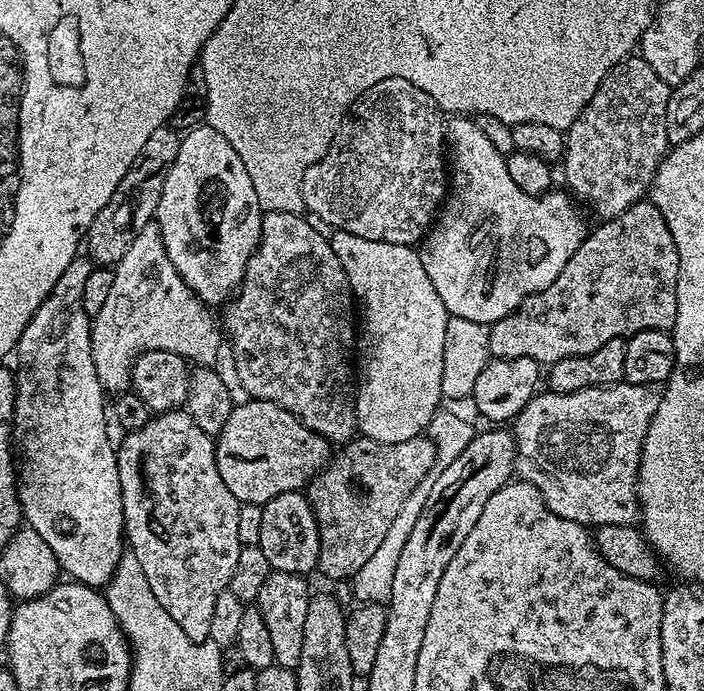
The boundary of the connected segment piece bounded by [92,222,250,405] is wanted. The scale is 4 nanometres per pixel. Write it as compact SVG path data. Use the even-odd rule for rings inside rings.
M155 222L142 226L138 238L130 242L130 250L126 250L126 254L122 254L122 258L114 266L114 286L110 286L106 303L92 320L94 366L98 370L98 378L102 382L105 393L119 394L131 385L132 362L143 352L170 350L193 365L214 365L219 380L230 394L233 405L246 403L250 397L246 386L242 386L242 378L238 378L238 366L232 353L232 345L227 342L222 343L221 325L217 317L215 320L208 312L211 311L189 290L186 282L182 282L178 270L174 270L174 262L170 262L170 254L166 254L166 246L162 242L159 226Z

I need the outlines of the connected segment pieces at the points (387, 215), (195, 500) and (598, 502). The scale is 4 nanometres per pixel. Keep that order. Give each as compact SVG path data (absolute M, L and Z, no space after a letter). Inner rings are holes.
M386 78L370 90L366 90L360 95L348 110L347 116L340 121L340 129L336 131L336 137L332 140L332 145L328 147L328 153L324 155L314 166L306 170L302 178L302 198L304 207L310 213L317 216L315 219L321 225L329 224L329 229L338 232L349 232L358 234L358 238L370 238L374 242L390 242L391 244L406 244L416 246L423 241L427 231L432 227L445 199L446 199L446 116L426 94L426 90L418 90L414 82L406 82L406 78Z
M177 410L175 412L161 412L155 418L149 418L146 426L138 430L127 433L123 437L125 440L119 441L116 448L116 461L118 462L118 478L122 486L122 506L124 507L124 534L127 547L134 558L138 558L138 563L142 565L142 571L146 573L146 582L150 582L150 590L154 590L154 598L166 609L166 614L178 622L178 627L186 633L186 638L197 642L208 639L210 634L210 621L214 615L214 602L218 602L218 594L222 594L228 588L230 578L234 574L234 566L238 562L238 554L241 550L240 539L238 538L238 510L240 501L230 494L226 487L226 482L222 482L222 474L218 474L216 465L216 446L213 437L202 434L198 426L194 424L194 418L190 418L187 410Z
M627 382L578 390L574 394L541 391L532 397L514 421L516 472L519 479L534 485L542 494L545 506L562 518L570 518L570 522L596 528L615 524L635 525L640 515L636 479L642 446L659 401L660 392L655 387Z

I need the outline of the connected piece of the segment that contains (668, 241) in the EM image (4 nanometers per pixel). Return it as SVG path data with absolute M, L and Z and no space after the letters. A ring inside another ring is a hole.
M645 198L597 225L546 290L530 294L506 318L489 327L489 357L534 358L547 366L562 358L594 354L598 346L642 330L668 332L676 325L680 259L662 210Z

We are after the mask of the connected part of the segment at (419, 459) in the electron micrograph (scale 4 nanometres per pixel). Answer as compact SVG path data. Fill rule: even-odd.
M421 434L406 442L374 442L360 436L337 452L307 485L306 495L318 518L319 575L348 582L376 553L406 498L437 467L436 450L427 435Z

